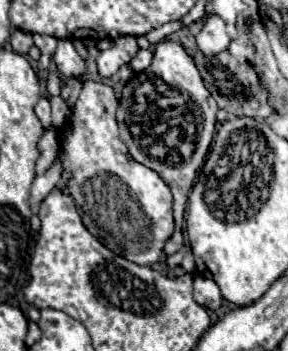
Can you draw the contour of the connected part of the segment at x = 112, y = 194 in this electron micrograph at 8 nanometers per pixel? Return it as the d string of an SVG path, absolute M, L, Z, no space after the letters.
M85 82L67 122L61 128L61 138L59 138L59 148L63 150L61 158L61 168L71 170L69 180L65 184L65 194L73 196L77 212L81 214L81 220L85 228L107 248L115 250L115 242L121 244L123 256L135 264L141 266L151 266L161 258L163 246L173 234L173 196L169 192L169 186L153 172L151 168L137 164L133 156L129 156L129 150L119 138L119 128L115 120L115 110L117 110L117 96L115 90L103 82Z

